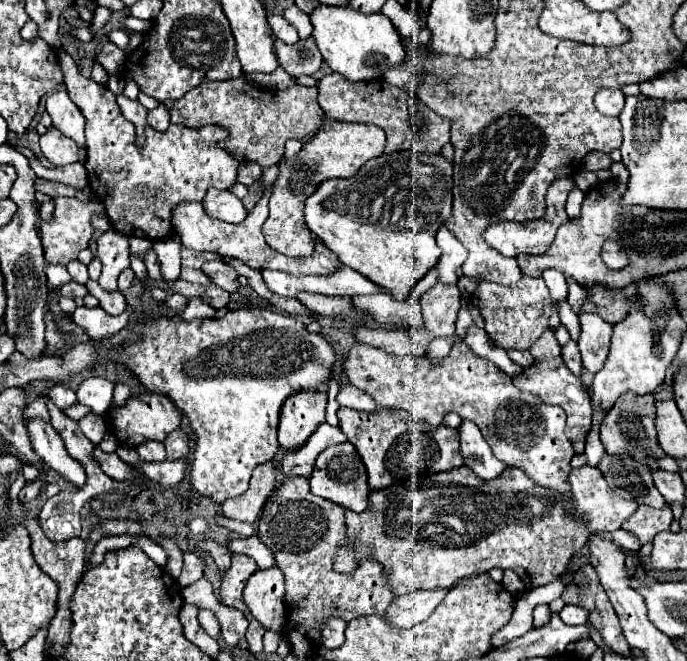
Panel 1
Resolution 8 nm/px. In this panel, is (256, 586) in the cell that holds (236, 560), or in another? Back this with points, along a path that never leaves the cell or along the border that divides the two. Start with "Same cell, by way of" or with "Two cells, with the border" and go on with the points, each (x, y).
Two cells, with the border (249, 617), (248, 607), (244, 604), (242, 594), (247, 581), (258, 570)

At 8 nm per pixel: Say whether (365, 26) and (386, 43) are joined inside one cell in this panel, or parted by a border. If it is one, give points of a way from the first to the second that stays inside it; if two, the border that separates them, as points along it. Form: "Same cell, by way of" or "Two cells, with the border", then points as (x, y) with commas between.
Same cell, by way of (377, 40)

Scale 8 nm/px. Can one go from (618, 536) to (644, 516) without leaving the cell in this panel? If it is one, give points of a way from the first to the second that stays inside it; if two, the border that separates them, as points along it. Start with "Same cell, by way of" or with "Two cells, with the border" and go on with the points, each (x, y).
Two cells, with the border (622, 528), (625, 529), (625, 531), (630, 531), (631, 533), (634, 533), (639, 538), (639, 541), (642, 544)

